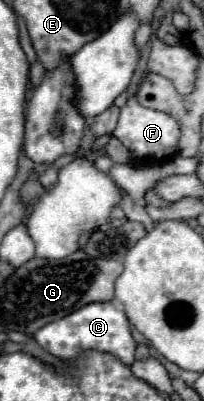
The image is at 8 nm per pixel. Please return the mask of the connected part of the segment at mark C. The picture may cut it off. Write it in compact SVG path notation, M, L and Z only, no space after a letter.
M89 303L59 321L47 323L33 337L47 353L51 353L59 359L65 359L65 361L79 357L79 353L87 351L87 349L111 353L117 359L121 359L125 365L131 365L135 361L137 343L131 335L127 315L123 311L119 311L113 303Z

